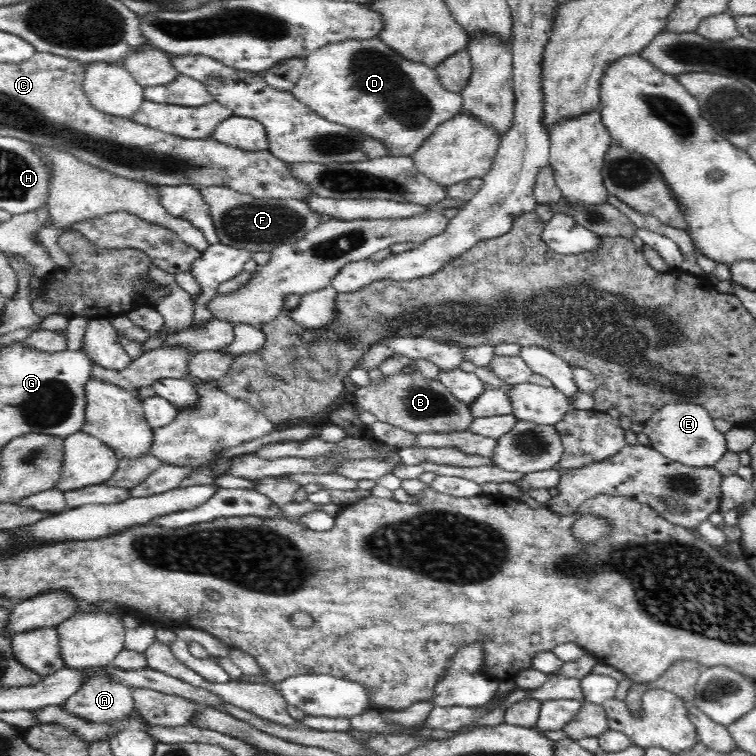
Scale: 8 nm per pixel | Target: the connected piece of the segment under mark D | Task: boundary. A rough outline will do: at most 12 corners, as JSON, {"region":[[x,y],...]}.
{"region":[[380,37],[310,53],[294,96],[413,156],[463,108]]}

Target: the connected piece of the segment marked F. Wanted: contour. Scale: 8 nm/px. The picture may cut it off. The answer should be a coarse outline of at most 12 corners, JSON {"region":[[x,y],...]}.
{"region":[[201,194],[220,243],[270,252],[321,226],[307,202]]}

